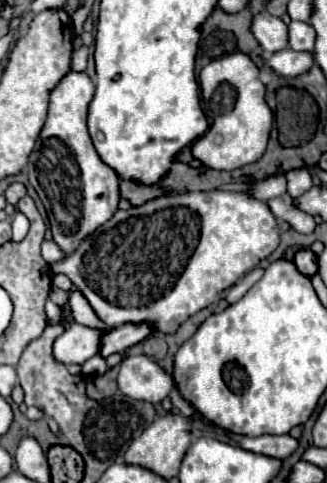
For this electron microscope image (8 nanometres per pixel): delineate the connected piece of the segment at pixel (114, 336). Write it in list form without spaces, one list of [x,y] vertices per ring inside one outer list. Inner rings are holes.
[[[148,322],[124,324],[124,326],[118,326],[118,328],[112,328],[102,336],[100,354],[110,356],[114,352],[124,352],[126,348],[132,348],[134,344],[148,338],[152,332],[154,332],[154,326],[148,324]]]

